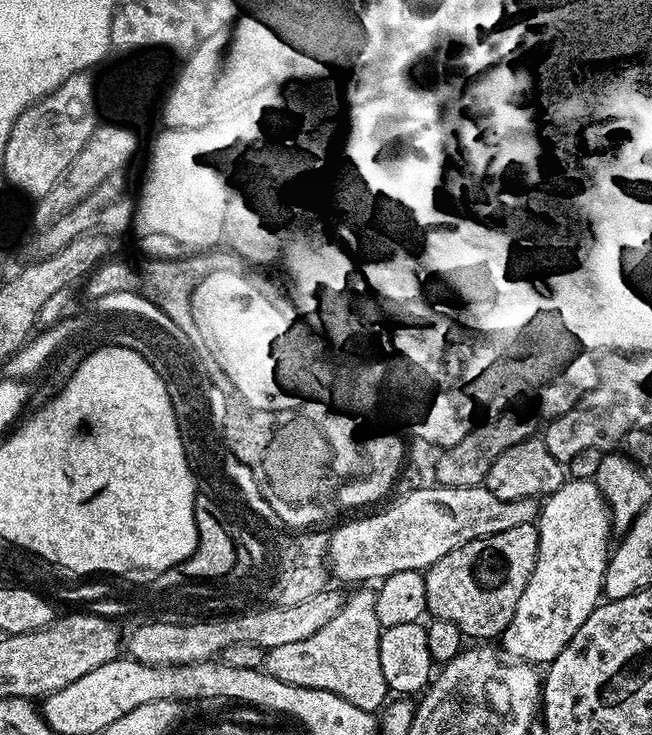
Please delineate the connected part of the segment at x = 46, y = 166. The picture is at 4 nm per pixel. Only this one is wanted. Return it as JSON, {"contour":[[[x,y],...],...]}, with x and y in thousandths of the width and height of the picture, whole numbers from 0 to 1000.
{"contour":[[[117,98],[107,106],[101,106],[95,117],[89,117],[81,125],[74,125],[64,135],[51,139],[31,156],[28,166],[21,166],[15,177],[15,188],[9,193],[9,204],[3,208],[3,218],[6,218],[8,242],[28,260],[38,261],[40,265],[49,267],[48,269],[69,267],[77,253],[83,253],[83,248],[89,248],[101,237],[101,231],[107,231],[107,220],[120,215],[120,204],[126,204],[126,199],[138,193],[138,182],[144,182],[150,167],[147,159],[150,114],[149,110],[146,114],[138,105],[135,98]]]}

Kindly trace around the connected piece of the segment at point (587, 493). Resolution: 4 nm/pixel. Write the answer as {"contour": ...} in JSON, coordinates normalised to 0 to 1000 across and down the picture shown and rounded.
{"contour":[[[867,652],[865,660],[833,682],[825,722],[828,741],[819,781],[813,781],[801,814],[794,814],[794,830],[776,852],[770,875],[771,886],[779,886],[787,899],[839,906],[887,863],[887,852],[905,841],[923,816],[926,777],[936,761],[936,703],[914,654]]]}

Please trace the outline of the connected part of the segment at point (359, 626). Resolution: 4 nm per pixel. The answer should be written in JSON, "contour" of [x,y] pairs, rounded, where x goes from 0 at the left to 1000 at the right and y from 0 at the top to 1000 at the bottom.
{"contour":[[[575,804],[546,805],[529,815],[525,830],[518,830],[488,863],[475,863],[475,868],[463,868],[463,873],[410,883],[408,913],[433,928],[506,939],[555,966],[577,969],[590,962],[598,947],[592,922],[586,922],[586,901],[580,895],[584,859]]]}

